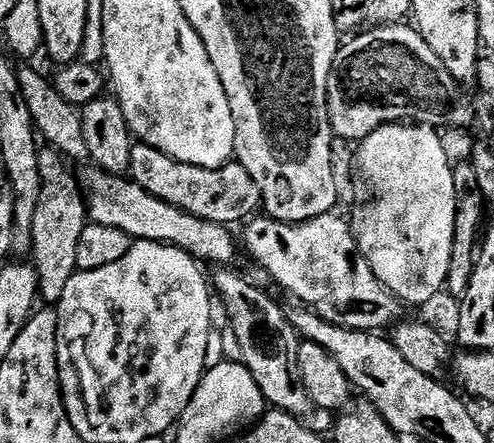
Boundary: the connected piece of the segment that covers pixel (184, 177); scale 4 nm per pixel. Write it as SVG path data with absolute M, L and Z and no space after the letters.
M138 144L132 152L129 177L152 196L205 221L245 223L255 213L253 210L262 206L262 193L256 180L252 180L246 169L234 160L219 170L200 168L184 164L151 146Z

